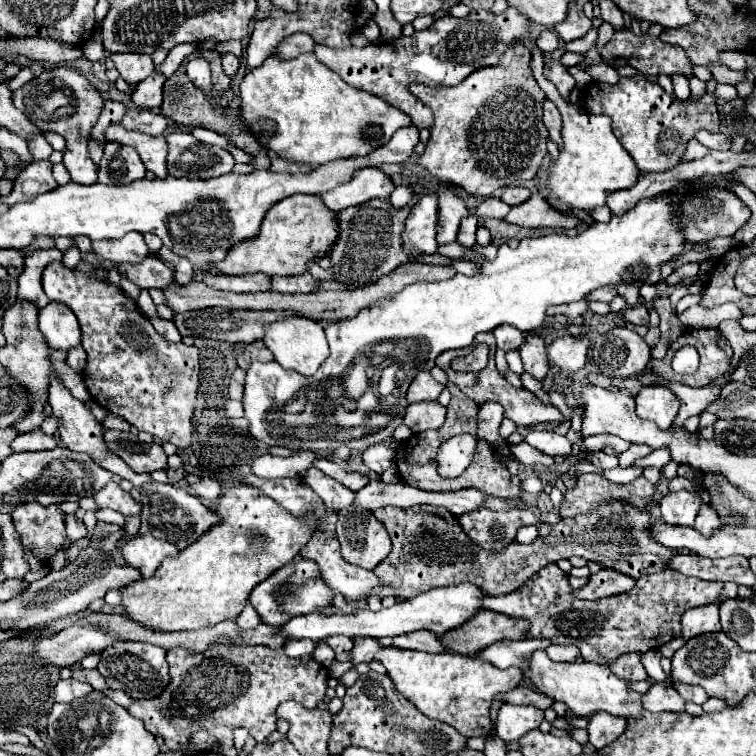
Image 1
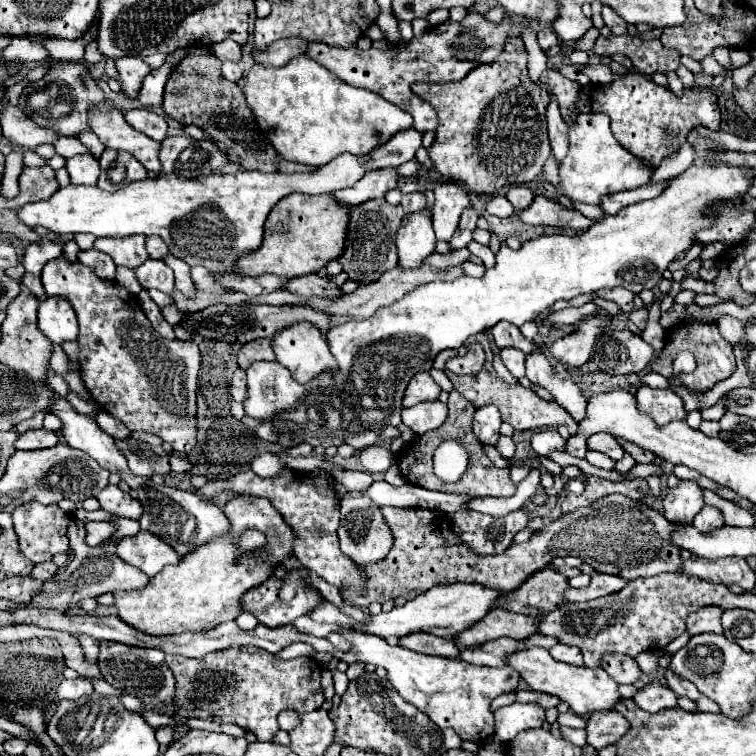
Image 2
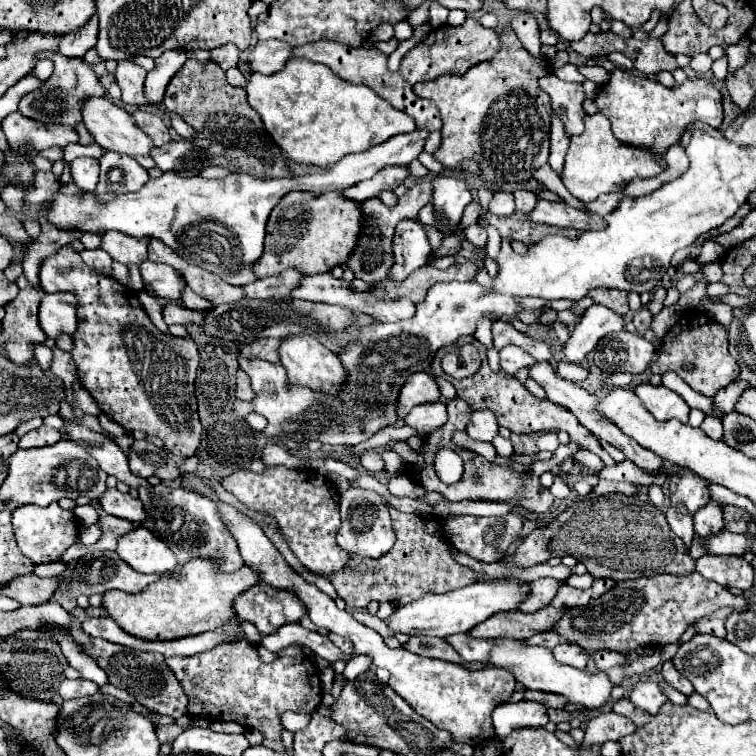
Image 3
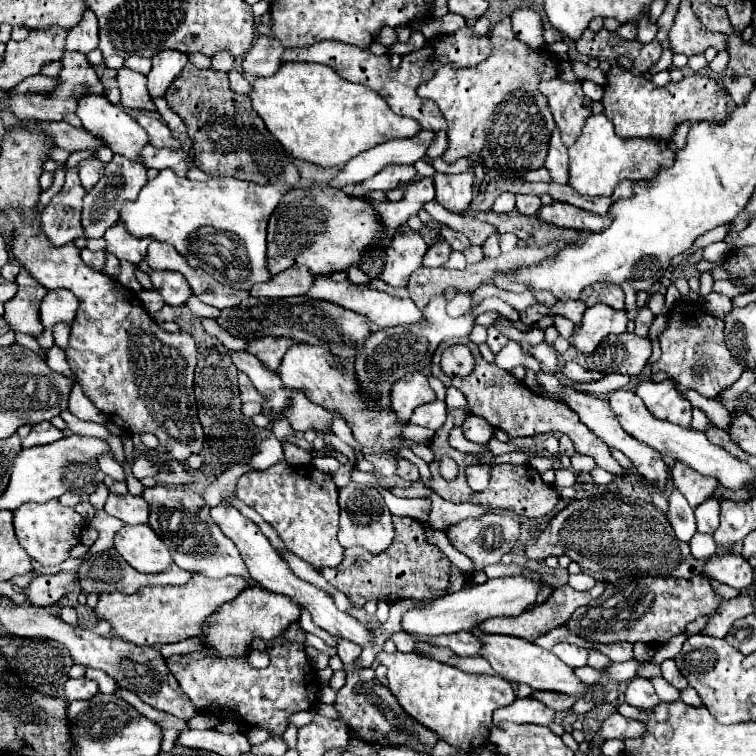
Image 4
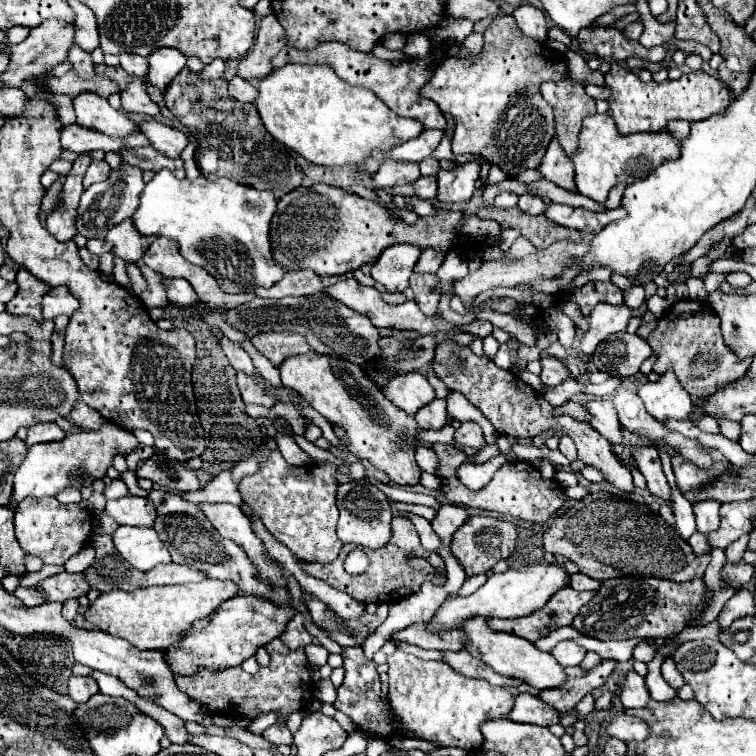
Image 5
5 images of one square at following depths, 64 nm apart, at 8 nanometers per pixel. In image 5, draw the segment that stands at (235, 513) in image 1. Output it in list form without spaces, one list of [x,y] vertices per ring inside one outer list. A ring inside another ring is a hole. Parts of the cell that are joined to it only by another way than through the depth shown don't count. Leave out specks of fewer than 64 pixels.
[[[202,580],[198,584],[182,584],[176,588],[148,588],[122,592],[112,590],[100,594],[94,604],[88,606],[84,618],[94,624],[96,630],[104,630],[116,638],[124,638],[138,650],[166,650],[168,644],[176,644],[182,632],[192,622],[210,616],[222,602],[236,596],[238,588],[228,580]]]

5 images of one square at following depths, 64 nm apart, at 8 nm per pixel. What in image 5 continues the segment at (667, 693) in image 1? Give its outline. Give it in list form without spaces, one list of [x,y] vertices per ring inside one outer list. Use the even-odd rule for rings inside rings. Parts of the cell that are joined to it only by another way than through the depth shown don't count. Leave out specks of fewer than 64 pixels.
[[[630,670],[620,686],[620,702],[624,708],[644,708],[650,702],[650,696],[644,688],[644,678]]]

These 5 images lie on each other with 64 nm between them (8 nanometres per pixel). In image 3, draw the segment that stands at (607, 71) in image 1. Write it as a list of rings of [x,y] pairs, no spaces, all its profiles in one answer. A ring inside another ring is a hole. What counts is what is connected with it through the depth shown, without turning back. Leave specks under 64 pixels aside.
[[[580,64],[578,70],[580,70],[580,74],[584,74],[588,80],[596,82],[598,86],[604,86],[608,82],[608,76],[610,76],[602,66],[586,66],[586,64]]]

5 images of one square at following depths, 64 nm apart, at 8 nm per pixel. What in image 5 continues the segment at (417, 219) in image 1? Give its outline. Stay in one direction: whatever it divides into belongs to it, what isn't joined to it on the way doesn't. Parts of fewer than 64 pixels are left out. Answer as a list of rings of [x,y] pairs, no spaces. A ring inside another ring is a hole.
[[[396,244],[386,248],[382,256],[372,264],[370,276],[388,292],[402,292],[408,286],[408,278],[420,258],[420,252],[422,250],[412,244]]]

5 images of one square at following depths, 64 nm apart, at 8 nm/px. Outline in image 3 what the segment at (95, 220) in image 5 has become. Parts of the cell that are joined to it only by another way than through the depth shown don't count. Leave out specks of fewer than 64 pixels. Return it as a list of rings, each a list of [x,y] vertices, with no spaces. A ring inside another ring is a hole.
[[[106,152],[100,160],[100,182],[96,196],[102,202],[110,202],[124,192],[136,192],[148,182],[148,172],[132,158],[116,152]]]

